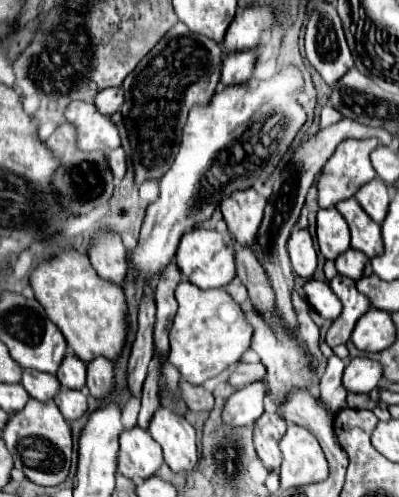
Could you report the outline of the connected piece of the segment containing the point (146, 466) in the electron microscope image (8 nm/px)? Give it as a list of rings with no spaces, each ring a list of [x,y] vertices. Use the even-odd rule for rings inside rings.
[[[131,427],[119,435],[117,471],[133,481],[147,479],[163,463],[163,453],[147,429]]]

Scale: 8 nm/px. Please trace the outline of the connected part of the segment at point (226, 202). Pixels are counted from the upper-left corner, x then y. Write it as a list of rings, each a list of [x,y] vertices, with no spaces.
[[[253,187],[233,191],[221,201],[221,213],[227,221],[229,231],[241,245],[251,245],[255,233],[263,219],[265,197],[261,197]]]

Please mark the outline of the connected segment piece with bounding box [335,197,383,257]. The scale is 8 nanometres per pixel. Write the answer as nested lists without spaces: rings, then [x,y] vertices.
[[[355,197],[341,201],[335,205],[337,211],[345,217],[351,229],[351,247],[363,251],[367,257],[375,257],[375,253],[383,253],[381,227],[361,209]]]

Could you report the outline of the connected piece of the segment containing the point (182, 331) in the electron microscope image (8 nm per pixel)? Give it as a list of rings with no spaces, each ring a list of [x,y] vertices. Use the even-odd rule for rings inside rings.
[[[181,281],[175,289],[175,299],[179,309],[169,331],[169,363],[179,369],[185,381],[201,385],[241,359],[251,343],[251,327],[243,321],[241,307],[223,289],[199,289],[189,281]]]

